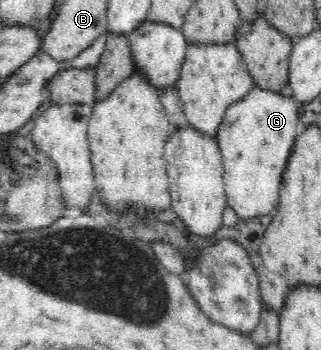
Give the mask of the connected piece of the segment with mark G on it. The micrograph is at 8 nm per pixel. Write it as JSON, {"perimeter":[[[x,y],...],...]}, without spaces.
{"perimeter":[[[254,87],[228,108],[215,134],[223,162],[227,204],[240,219],[269,217],[279,203],[282,173],[301,131],[299,106],[294,97]]]}

